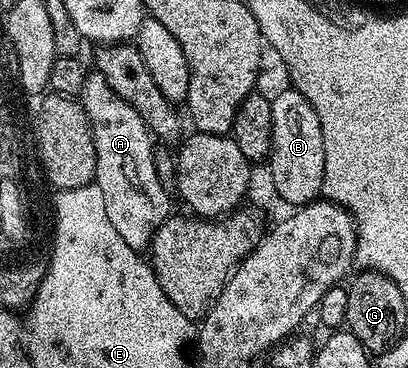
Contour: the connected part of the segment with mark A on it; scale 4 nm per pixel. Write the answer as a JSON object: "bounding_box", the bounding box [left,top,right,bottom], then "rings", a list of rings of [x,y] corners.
{"bounding_box":[78,71,173,250],"rings":[[[92,71],[87,74],[78,100],[86,111],[94,139],[94,184],[102,187],[106,215],[110,215],[110,223],[114,225],[114,231],[122,235],[126,247],[147,250],[158,226],[173,212],[173,198],[158,181],[154,167],[154,138],[138,111],[134,111],[134,107],[130,107],[130,103],[126,103],[126,99],[122,99],[122,95],[118,95],[118,91],[114,91],[100,73]]]}

